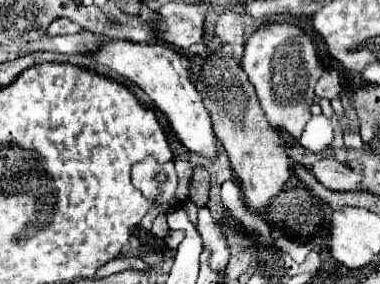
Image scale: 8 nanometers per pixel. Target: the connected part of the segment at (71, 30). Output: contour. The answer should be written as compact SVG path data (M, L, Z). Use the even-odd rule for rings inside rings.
M55 20L51 26L49 26L49 30L47 30L47 34L51 36L51 34L75 34L75 32L79 32L81 28L77 26L77 24L73 24L73 22L69 22L69 20Z

